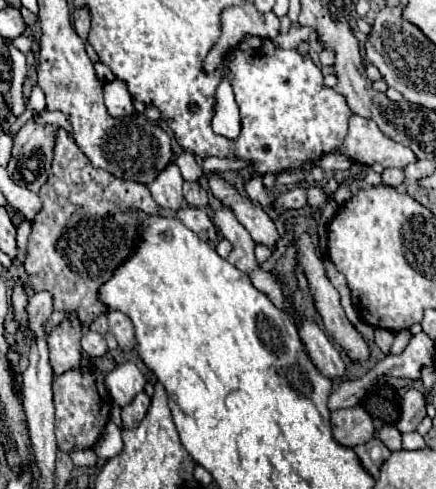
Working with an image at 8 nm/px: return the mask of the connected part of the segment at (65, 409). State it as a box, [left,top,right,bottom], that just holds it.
[55,357,115,451]

